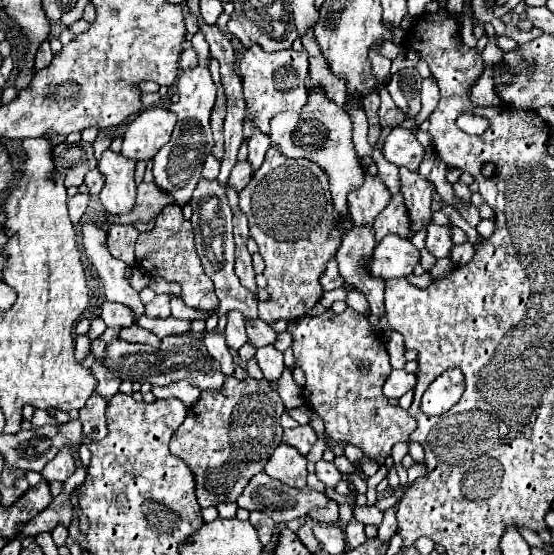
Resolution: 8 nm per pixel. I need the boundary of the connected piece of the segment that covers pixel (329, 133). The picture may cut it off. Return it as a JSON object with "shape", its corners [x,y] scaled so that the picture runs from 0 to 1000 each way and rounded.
{"shape":[[[579,153],[558,160],[558,178],[536,204],[504,204],[489,218],[489,258],[500,261],[518,283],[529,286],[558,286],[572,294],[594,319],[594,344],[601,351],[601,369],[608,380],[608,413],[623,423],[641,405],[630,391],[626,348],[652,337],[659,323],[659,308],[648,294],[648,279],[637,261],[637,218],[619,193],[612,193]]]}

